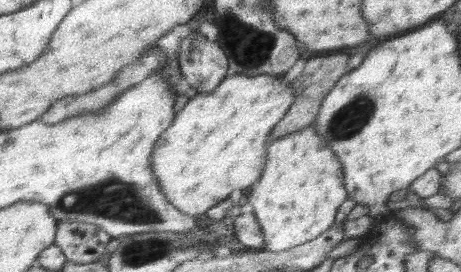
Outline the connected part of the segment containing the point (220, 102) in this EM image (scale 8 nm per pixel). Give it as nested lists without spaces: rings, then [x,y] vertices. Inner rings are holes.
[[[237,74],[226,77],[209,93],[198,93],[187,101],[183,109],[176,113],[174,124],[161,136],[154,153],[155,175],[171,203],[183,213],[201,215],[227,199],[231,191],[243,190],[257,183],[266,168],[265,143],[269,142],[270,133],[286,116],[294,99],[293,88],[285,83],[283,77]]]

